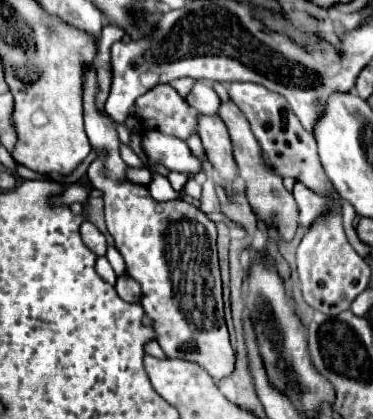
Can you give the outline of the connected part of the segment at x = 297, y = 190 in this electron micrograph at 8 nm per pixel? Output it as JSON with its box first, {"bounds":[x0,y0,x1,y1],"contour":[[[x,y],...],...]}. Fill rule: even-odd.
{"bounds":[292,181,326,227],"contour":[[[296,181],[292,193],[294,193],[296,201],[298,201],[298,209],[300,209],[300,225],[308,227],[308,225],[314,221],[314,217],[318,217],[320,213],[324,213],[326,201],[320,199],[320,195],[312,193],[312,191],[310,191],[308,187],[304,187],[302,183]]]}

